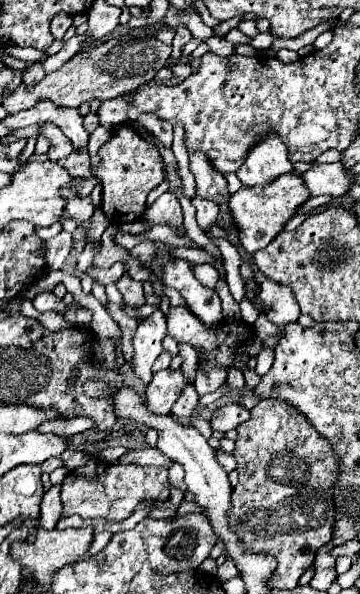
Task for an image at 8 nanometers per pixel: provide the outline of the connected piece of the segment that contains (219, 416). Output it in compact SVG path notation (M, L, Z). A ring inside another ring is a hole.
M226 404L218 410L214 410L212 414L212 420L210 420L210 426L212 430L218 430L218 432L228 432L232 428L236 428L238 424L246 422L250 418L250 412L238 404Z

